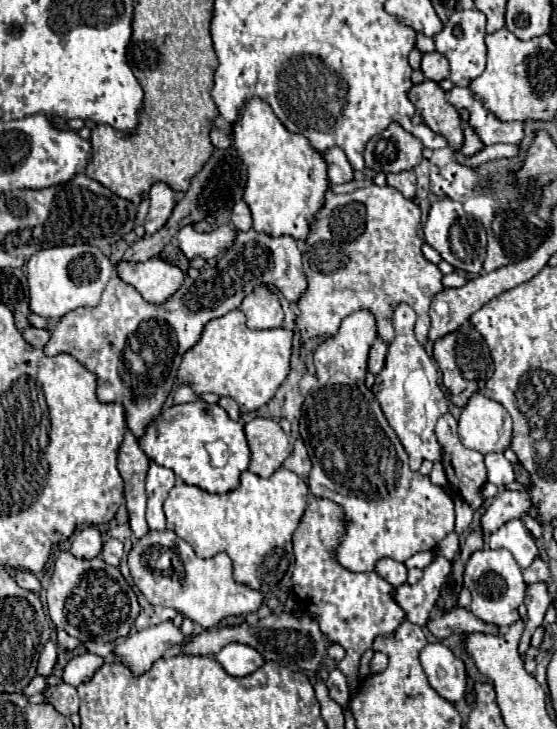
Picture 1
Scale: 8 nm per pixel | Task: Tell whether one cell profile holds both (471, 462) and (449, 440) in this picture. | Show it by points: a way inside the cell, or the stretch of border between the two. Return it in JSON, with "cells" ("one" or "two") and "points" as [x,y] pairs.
{"cells":"one","points":[[457,452]]}

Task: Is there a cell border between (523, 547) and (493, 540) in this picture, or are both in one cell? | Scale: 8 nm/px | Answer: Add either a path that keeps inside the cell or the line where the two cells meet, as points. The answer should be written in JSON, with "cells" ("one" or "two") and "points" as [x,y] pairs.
{"cells":"one","points":[[508,541]]}

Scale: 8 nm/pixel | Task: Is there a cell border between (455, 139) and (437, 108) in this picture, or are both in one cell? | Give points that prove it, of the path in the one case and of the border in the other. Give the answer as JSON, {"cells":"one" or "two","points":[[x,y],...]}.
{"cells":"one","points":[[448,119]]}

